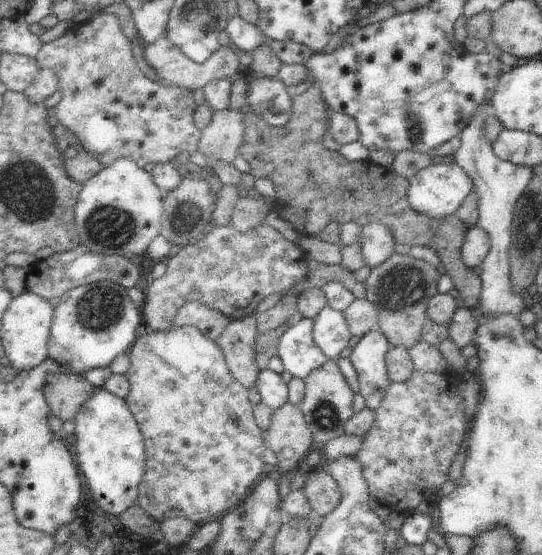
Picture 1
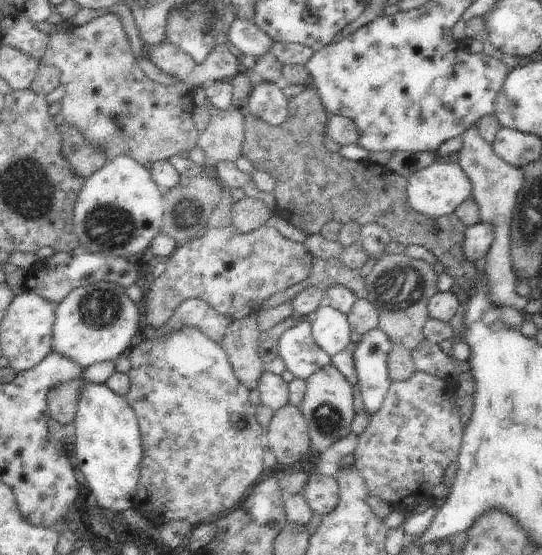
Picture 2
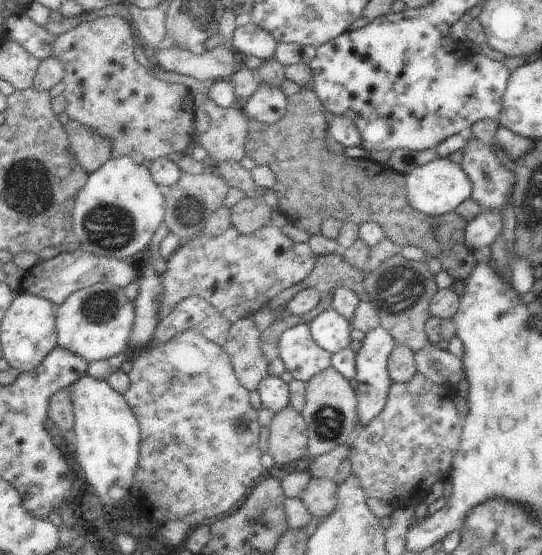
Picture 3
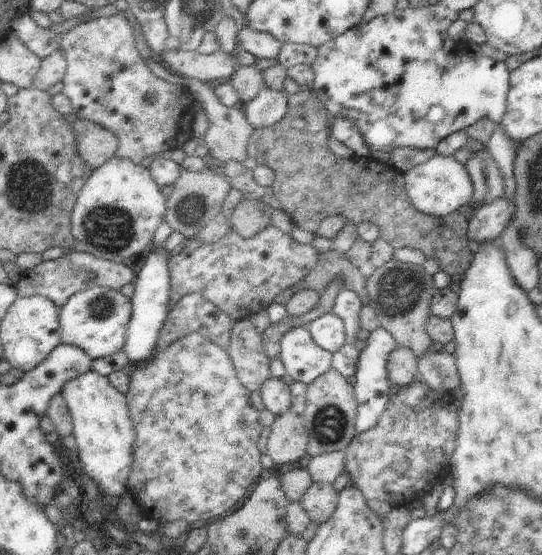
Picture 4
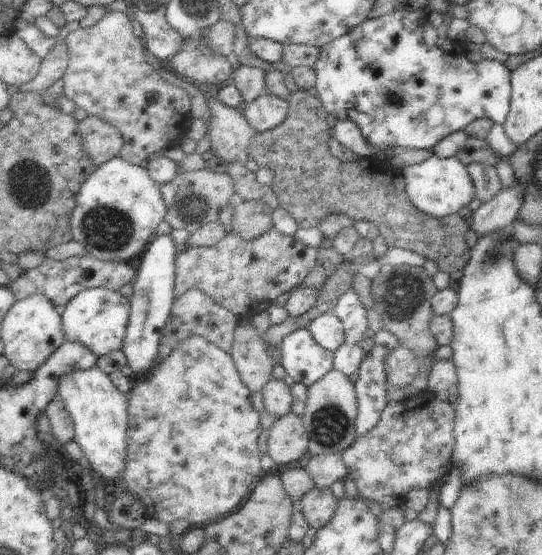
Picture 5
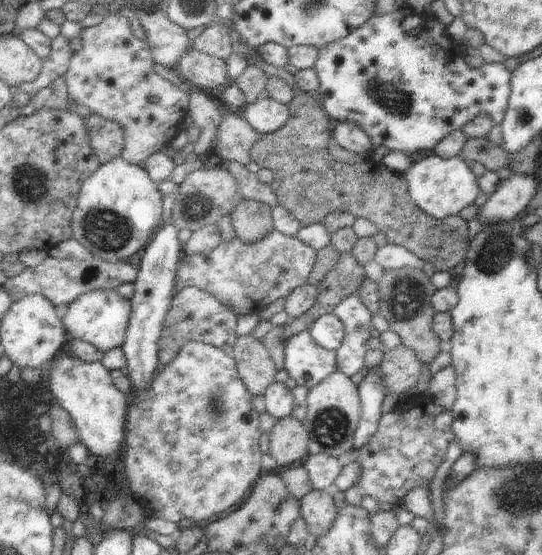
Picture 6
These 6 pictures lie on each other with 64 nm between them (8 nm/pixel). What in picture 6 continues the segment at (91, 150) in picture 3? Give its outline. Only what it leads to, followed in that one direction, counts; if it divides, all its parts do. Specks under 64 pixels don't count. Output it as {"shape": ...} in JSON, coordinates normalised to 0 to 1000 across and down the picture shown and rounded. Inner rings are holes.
{"shape":[[[168,204],[155,213],[153,222],[164,241],[166,267],[185,295],[223,281],[231,256],[221,225],[181,204]]]}

